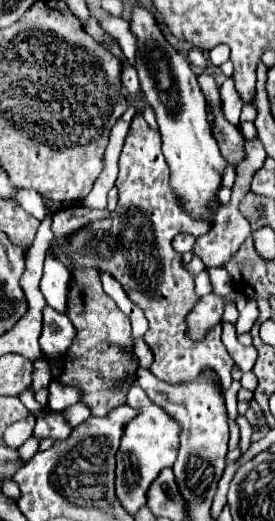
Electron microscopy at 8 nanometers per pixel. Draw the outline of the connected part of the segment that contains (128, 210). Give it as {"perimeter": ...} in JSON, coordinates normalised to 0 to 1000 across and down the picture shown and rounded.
{"perimeter":[[[491,223],[476,242],[469,242],[469,257],[455,265],[455,280],[447,280],[440,307],[433,307],[433,342],[425,342],[418,357],[433,361],[425,399],[382,422],[338,422],[309,438],[273,441],[229,472],[185,468],[185,484],[215,495],[215,503],[251,522],[345,514],[360,522],[411,526],[411,534],[440,541],[440,549],[455,553],[469,572],[527,599],[527,607],[542,614],[542,633],[527,637],[520,649],[527,649],[535,664],[549,668],[549,676],[564,683],[564,691],[549,699],[549,714],[578,729],[600,729],[600,733],[622,733],[622,737],[687,733],[738,706],[775,706],[789,714],[789,722],[804,726],[804,741],[825,749],[847,733],[840,729],[847,691],[833,687],[833,679],[825,679],[825,672],[804,656],[804,622],[775,626],[760,633],[760,641],[745,645],[745,653],[731,653],[731,656],[702,656],[673,645],[673,630],[680,630],[673,607],[709,587],[716,568],[702,560],[702,530],[665,514],[658,488],[644,488],[622,472],[622,461],[636,457],[636,449],[680,445],[680,449],[702,449],[702,453],[731,453],[767,438],[767,426],[702,422],[695,415],[680,415],[680,407],[644,388],[644,380],[636,380],[636,372],[615,357],[615,322],[607,322],[600,303],[585,296],[585,261],[578,261],[571,250],[549,250],[535,242],[520,223]]]}

